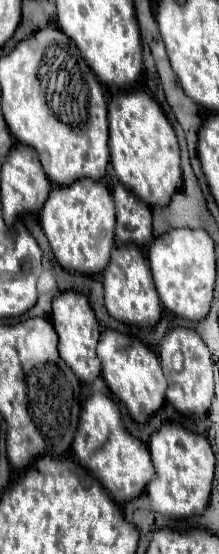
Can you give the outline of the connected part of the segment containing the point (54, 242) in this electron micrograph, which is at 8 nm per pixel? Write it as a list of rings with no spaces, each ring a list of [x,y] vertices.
[[[75,180],[69,186],[55,186],[39,212],[39,222],[57,262],[63,268],[83,274],[97,274],[105,270],[115,244],[115,204],[105,184],[97,180]]]

